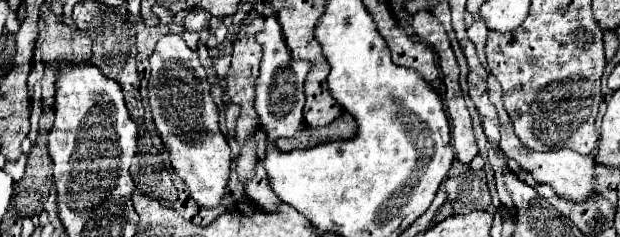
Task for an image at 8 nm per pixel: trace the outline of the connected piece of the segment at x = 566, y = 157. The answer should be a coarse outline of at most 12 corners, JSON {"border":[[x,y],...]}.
{"border":[[488,76],[500,114],[500,148],[536,182],[584,204],[598,198],[594,156],[572,150],[532,152],[520,144]]}

